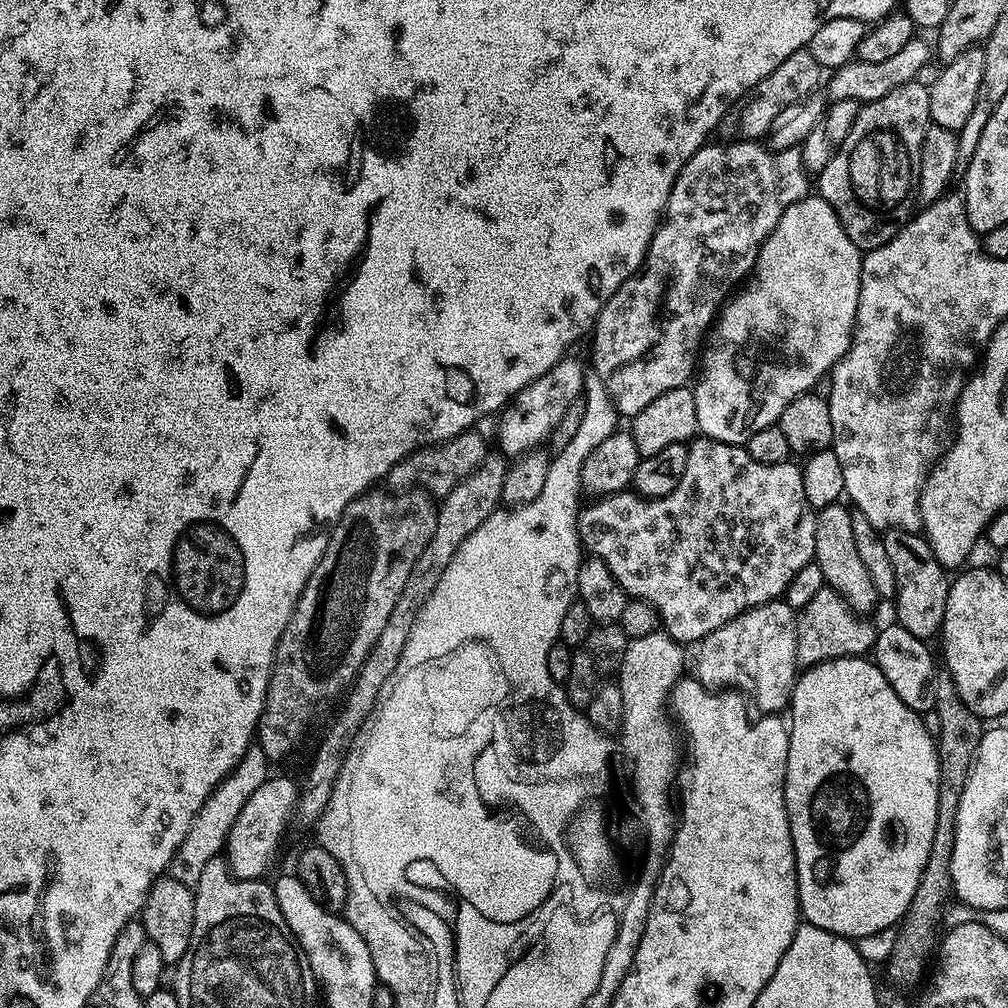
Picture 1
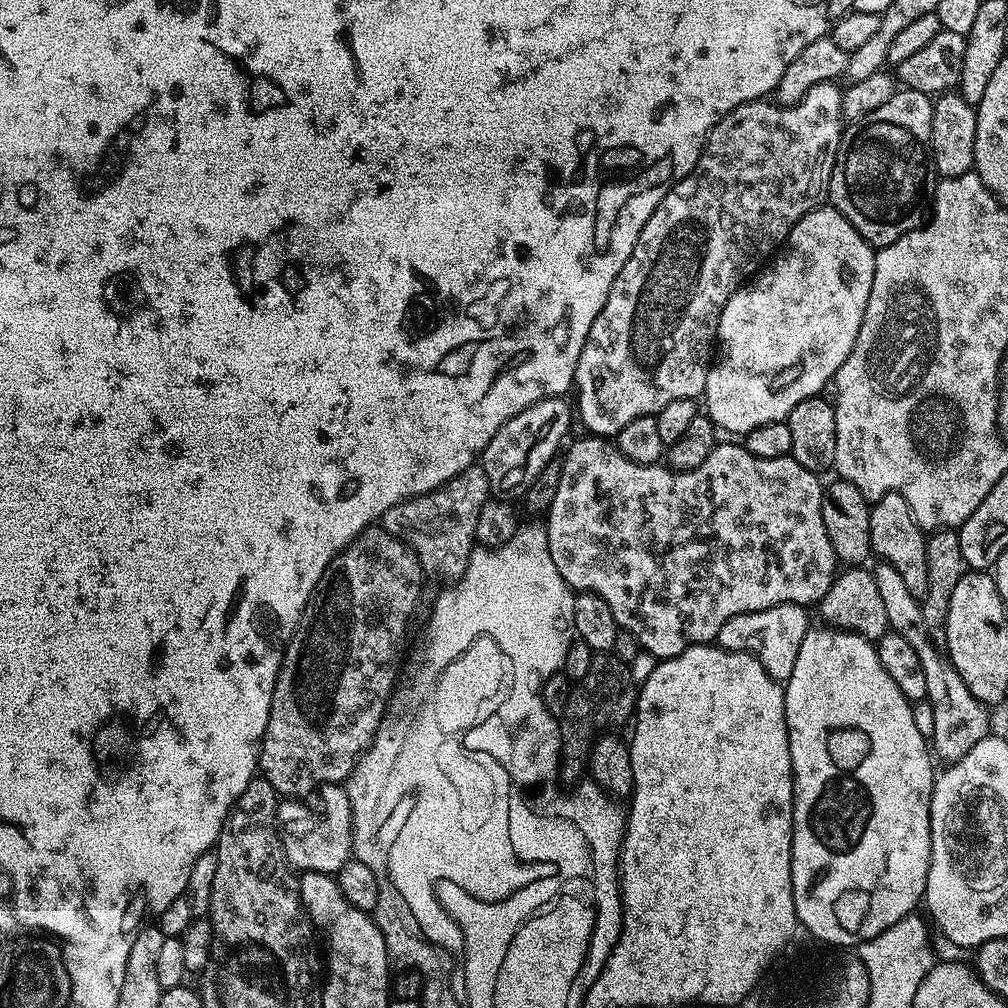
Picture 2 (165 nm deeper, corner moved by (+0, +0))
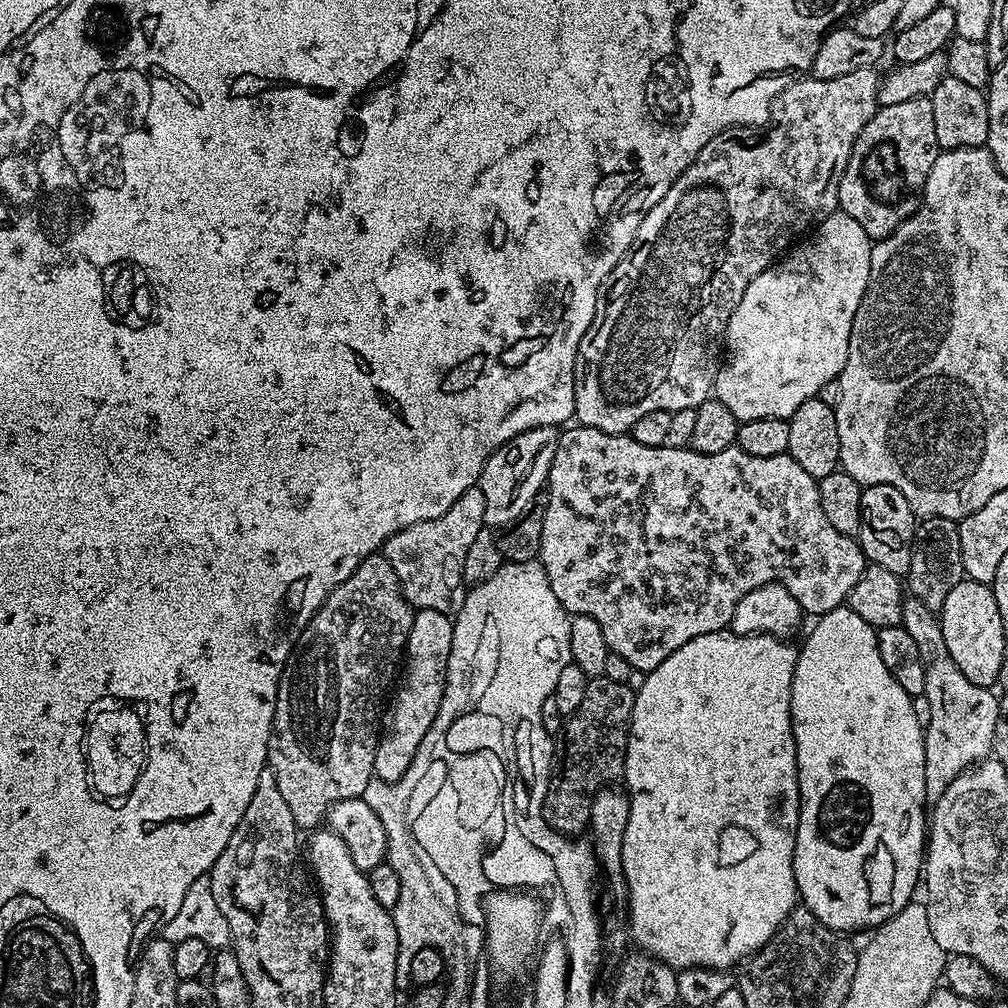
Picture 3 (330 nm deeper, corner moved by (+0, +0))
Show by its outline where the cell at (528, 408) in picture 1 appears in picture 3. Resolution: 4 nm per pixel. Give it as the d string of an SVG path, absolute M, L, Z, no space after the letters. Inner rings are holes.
M538 426L510 438L510 442L490 454L478 481L482 498L486 498L484 522L489 529L498 530L506 522L514 522L515 516L526 507L526 502L541 495L559 441L560 432L555 427Z

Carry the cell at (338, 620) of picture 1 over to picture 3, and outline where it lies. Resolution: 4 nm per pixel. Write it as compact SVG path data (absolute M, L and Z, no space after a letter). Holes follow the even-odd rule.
M377 554L375 556L367 556L358 566L358 570L354 570L354 574L350 574L350 578L346 578L346 582L342 582L337 588L332 589L328 593L328 597L324 599L324 605L312 615L311 622L304 627L300 641L295 646L296 653L289 656L287 664L284 665L284 673L280 675L280 685L276 695L276 709L272 719L273 733L268 740L267 762L267 767L274 770L274 778L278 778L278 791L281 792L282 799L286 801L286 806L290 806L290 814L294 814L294 822L297 829L304 830L304 828L308 828L307 830L312 830L317 826L323 825L328 811L334 805L343 800L360 798L366 790L367 784L374 779L376 744L380 740L382 709L385 707L386 697L397 679L396 667L399 664L401 667L402 657L405 655L408 646L408 635L410 634L413 615L414 609L404 599L404 591L400 588L398 574L394 574L394 566L390 566L390 562L383 554Z

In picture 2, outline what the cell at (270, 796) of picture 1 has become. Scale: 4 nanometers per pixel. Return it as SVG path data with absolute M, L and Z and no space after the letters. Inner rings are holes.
M340 784L322 785L318 789L319 796L324 807L320 816L299 799L284 798L279 801L274 820L277 825L280 823L278 835L284 842L284 855L293 869L335 874L353 855L350 798L346 788Z

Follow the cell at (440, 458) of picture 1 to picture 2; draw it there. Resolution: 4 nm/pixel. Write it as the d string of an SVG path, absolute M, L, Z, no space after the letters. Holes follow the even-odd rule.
M473 466L462 470L462 474L441 488L411 496L401 504L390 506L382 517L382 527L391 536L401 537L416 551L425 573L459 578L466 570L477 543L478 514L482 514L482 506L489 499L490 489L483 467Z

